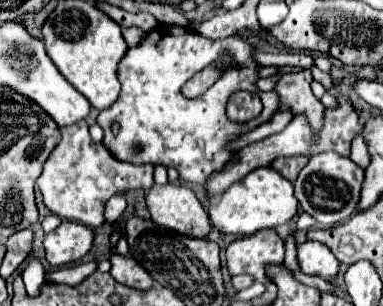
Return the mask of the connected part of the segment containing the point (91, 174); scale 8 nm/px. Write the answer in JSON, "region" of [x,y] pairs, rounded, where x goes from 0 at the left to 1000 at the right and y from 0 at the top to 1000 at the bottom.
{"region":[[[201,399],[159,418],[159,464],[123,516],[112,569],[97,588],[97,608],[107,614],[117,673],[138,699],[253,745],[274,725],[269,712],[274,660],[295,634],[321,634],[347,614],[389,621],[399,608],[399,562],[405,562],[399,536],[352,542],[305,523],[269,471],[238,458],[227,399]]]}

